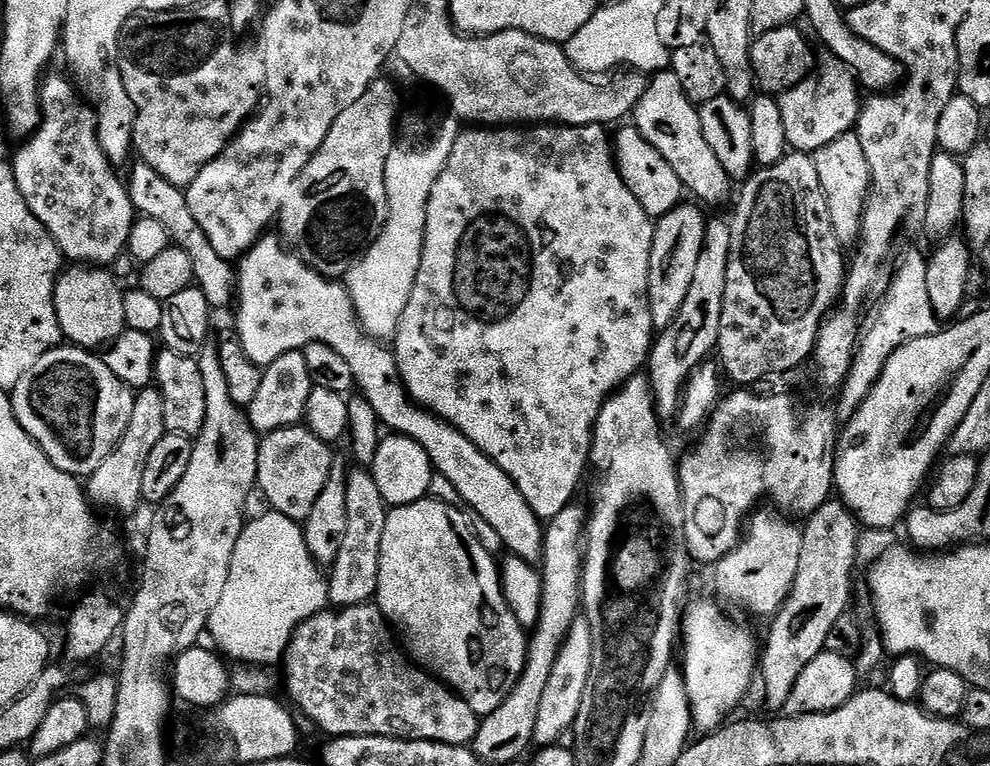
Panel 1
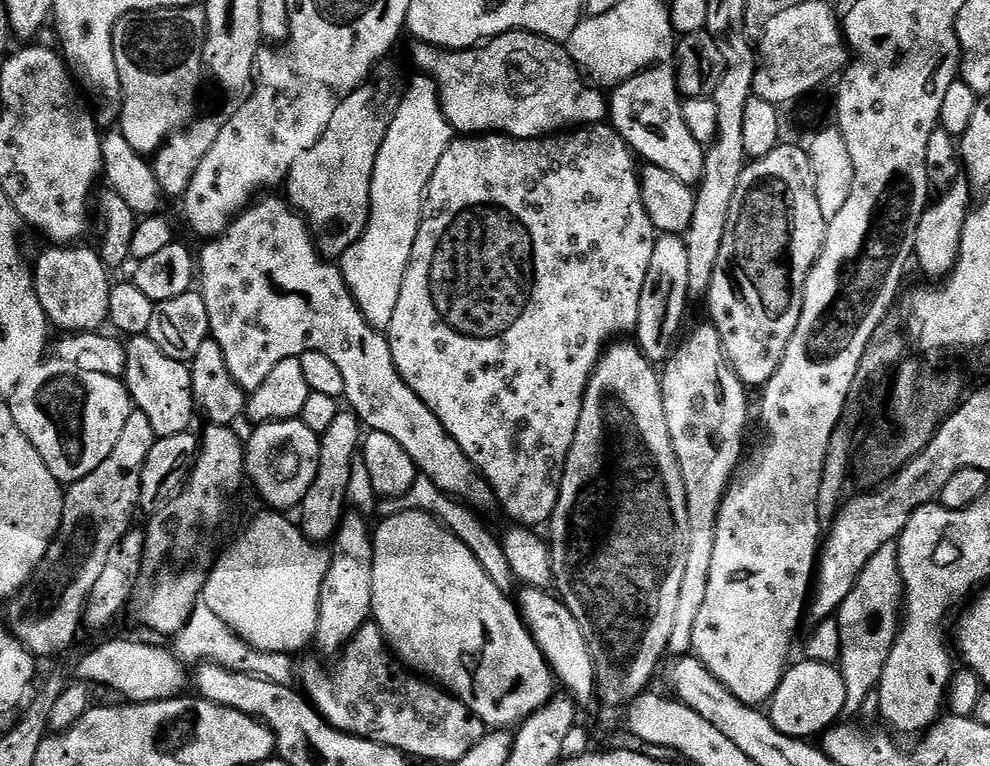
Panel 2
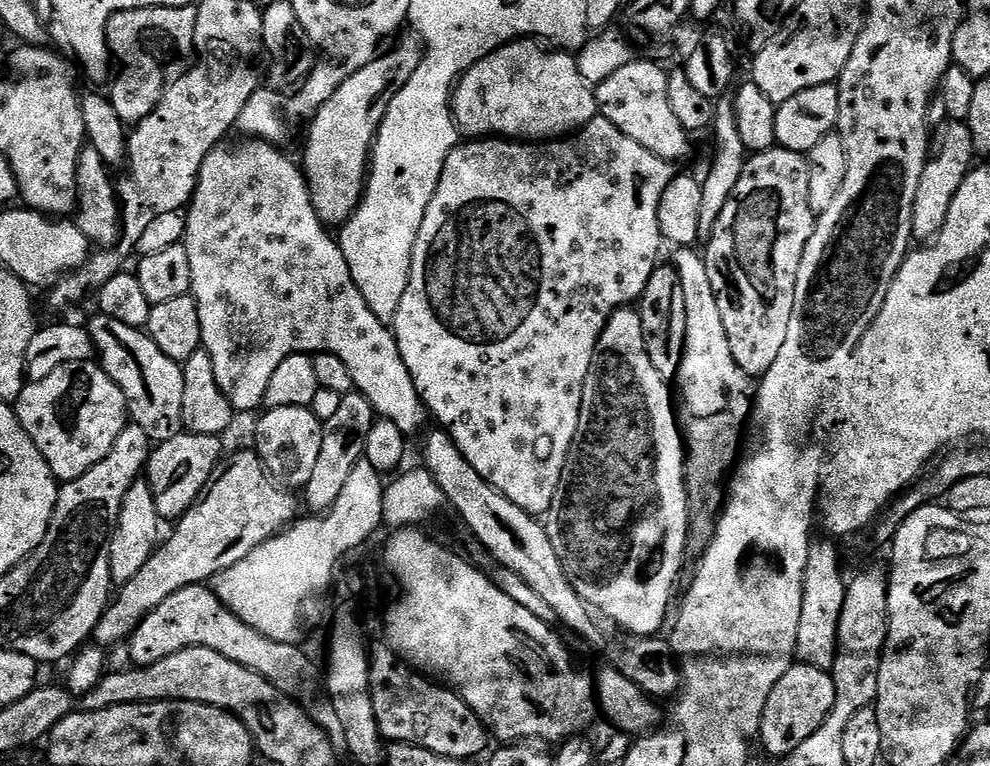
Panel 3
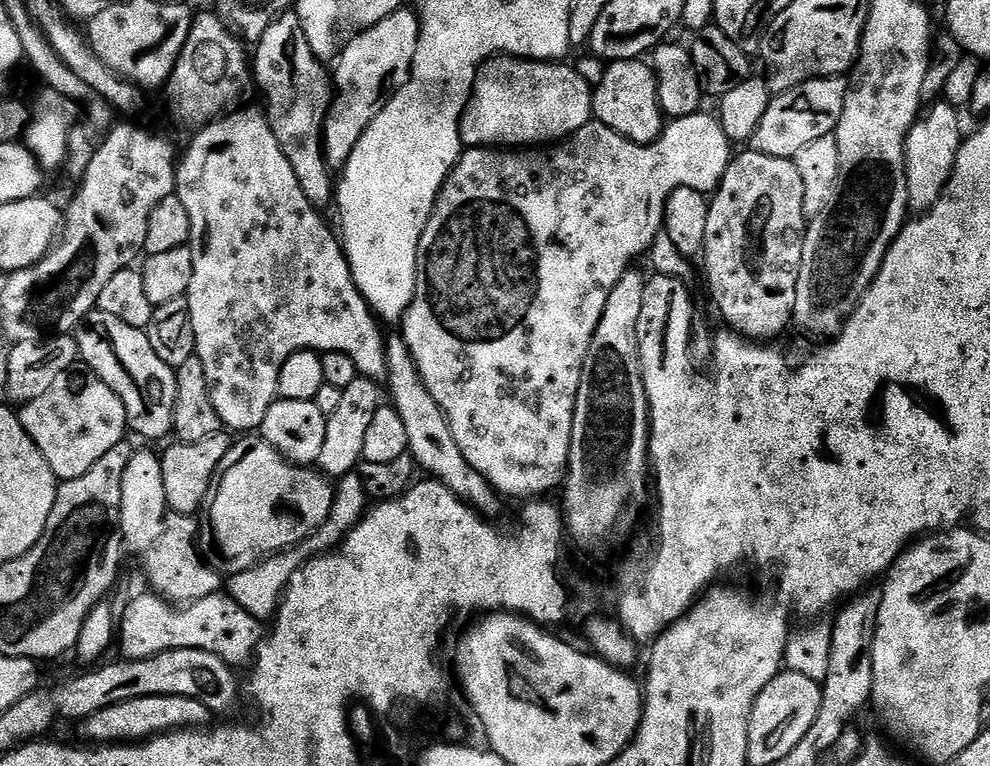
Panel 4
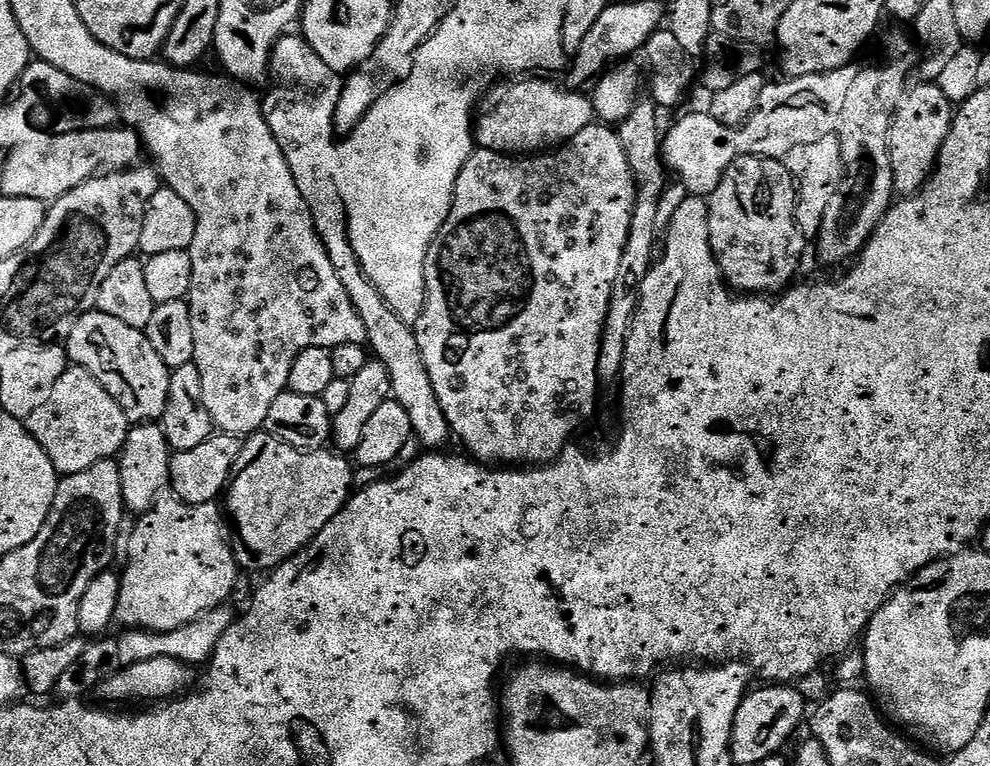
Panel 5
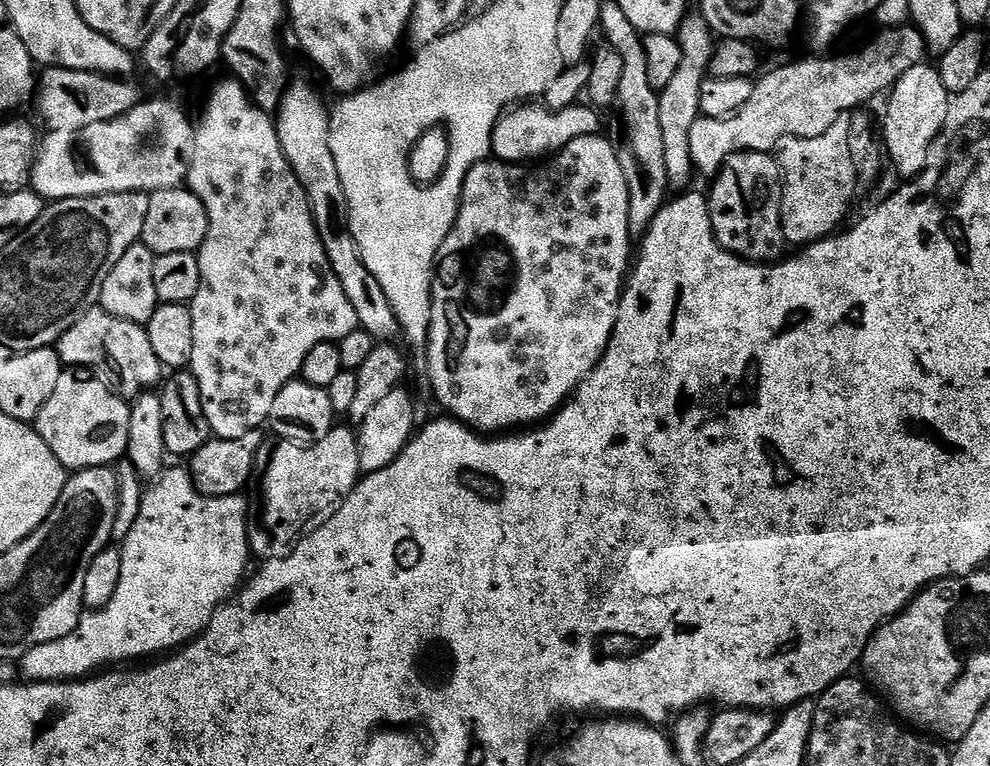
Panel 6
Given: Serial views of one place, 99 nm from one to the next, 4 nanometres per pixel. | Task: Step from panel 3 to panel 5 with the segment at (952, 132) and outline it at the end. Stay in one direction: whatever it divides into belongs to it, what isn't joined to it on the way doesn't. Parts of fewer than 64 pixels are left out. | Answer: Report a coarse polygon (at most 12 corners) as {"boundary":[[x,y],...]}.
{"boundary":[[935,82],[909,87],[888,135],[894,186],[921,192],[954,105]]}

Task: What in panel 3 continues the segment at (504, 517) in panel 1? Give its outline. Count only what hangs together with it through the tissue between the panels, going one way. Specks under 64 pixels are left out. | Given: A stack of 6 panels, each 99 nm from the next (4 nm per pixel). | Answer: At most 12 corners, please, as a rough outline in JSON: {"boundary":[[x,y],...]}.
{"boundary":[[218,146],[186,209],[200,343],[237,413],[299,352],[377,417],[424,404],[308,181]]}

